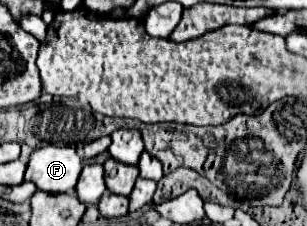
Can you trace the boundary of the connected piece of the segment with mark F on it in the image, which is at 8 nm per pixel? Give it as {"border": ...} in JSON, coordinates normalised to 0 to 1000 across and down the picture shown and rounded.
{"border":[[[153,642],[114,659],[94,695],[81,801],[107,801],[147,854],[231,854],[244,845],[264,748],[270,712],[238,650]]]}

